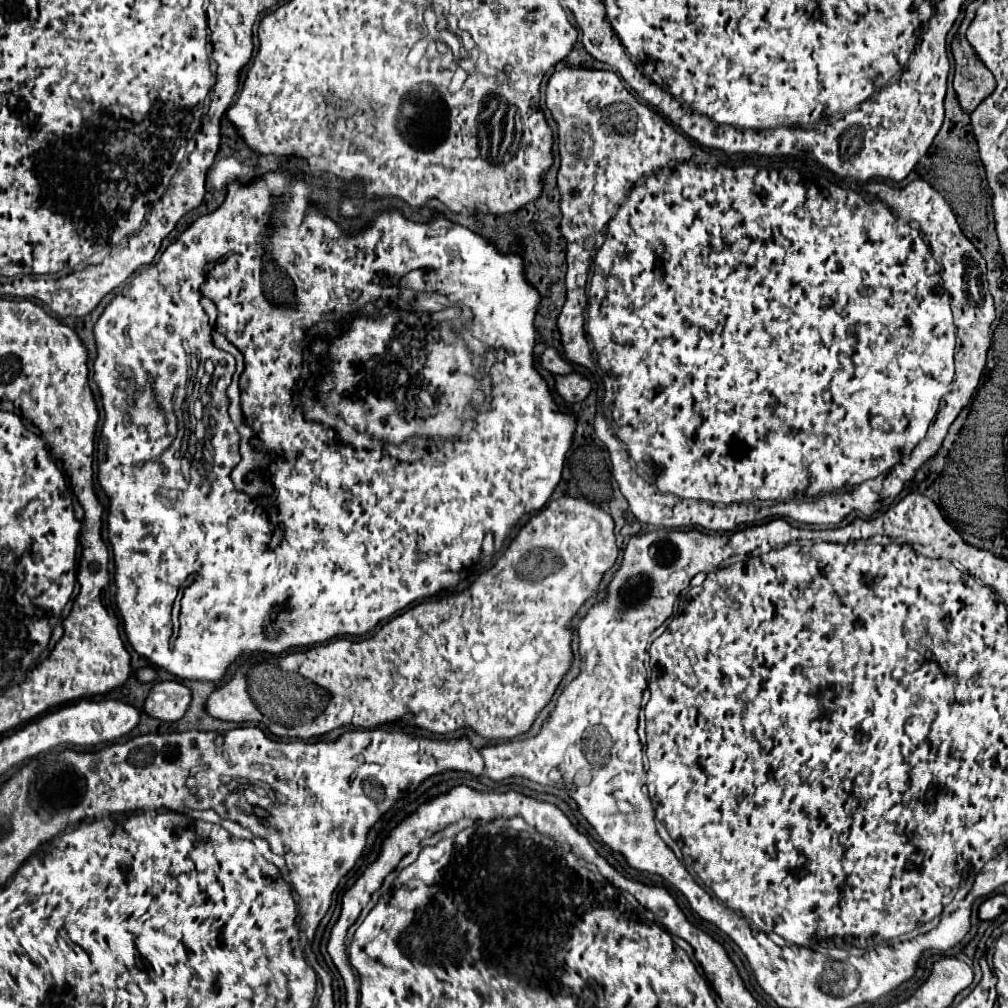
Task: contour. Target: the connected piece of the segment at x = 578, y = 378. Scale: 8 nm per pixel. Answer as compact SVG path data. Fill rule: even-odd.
M564 374L556 376L556 390L568 404L574 404L586 400L586 396L592 392L592 384L582 374Z

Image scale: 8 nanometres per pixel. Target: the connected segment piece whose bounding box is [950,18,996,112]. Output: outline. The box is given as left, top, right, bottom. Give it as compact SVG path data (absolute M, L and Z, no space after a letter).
M966 18L962 22L960 32L956 34L956 38L950 42L954 60L956 60L956 76L954 76L954 90L958 94L960 106L964 112L972 112L976 110L976 106L994 92L996 88L996 80L994 74L988 72L988 68L978 60L978 56L974 56L974 50L970 48L968 40L966 40L966 28L968 28L968 20Z

